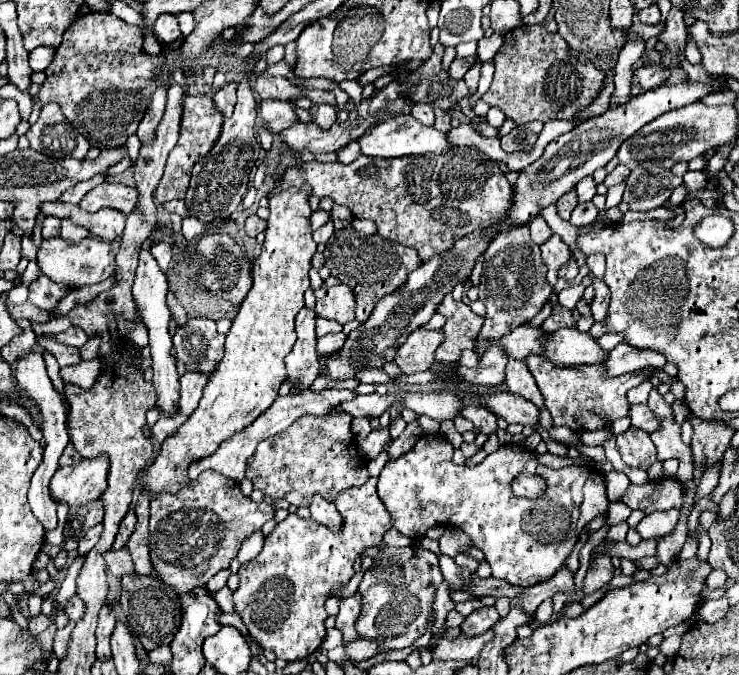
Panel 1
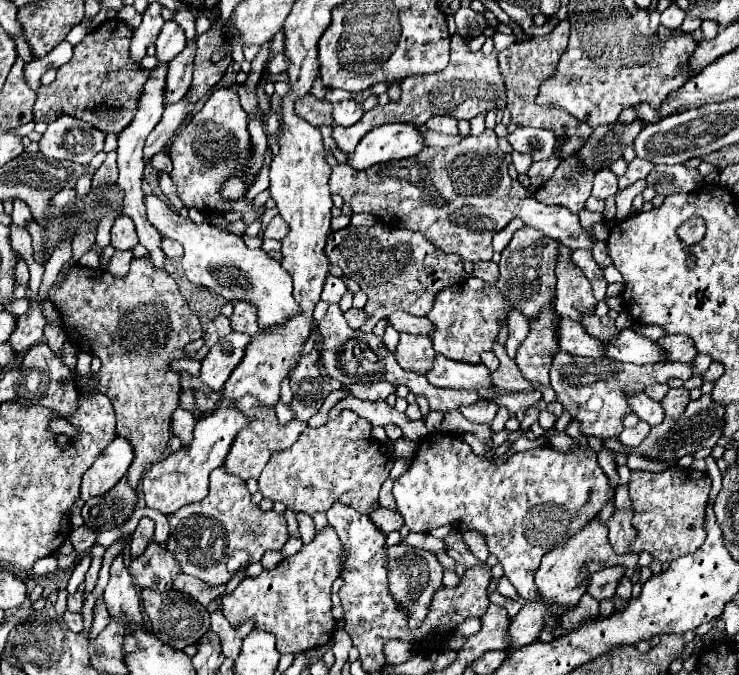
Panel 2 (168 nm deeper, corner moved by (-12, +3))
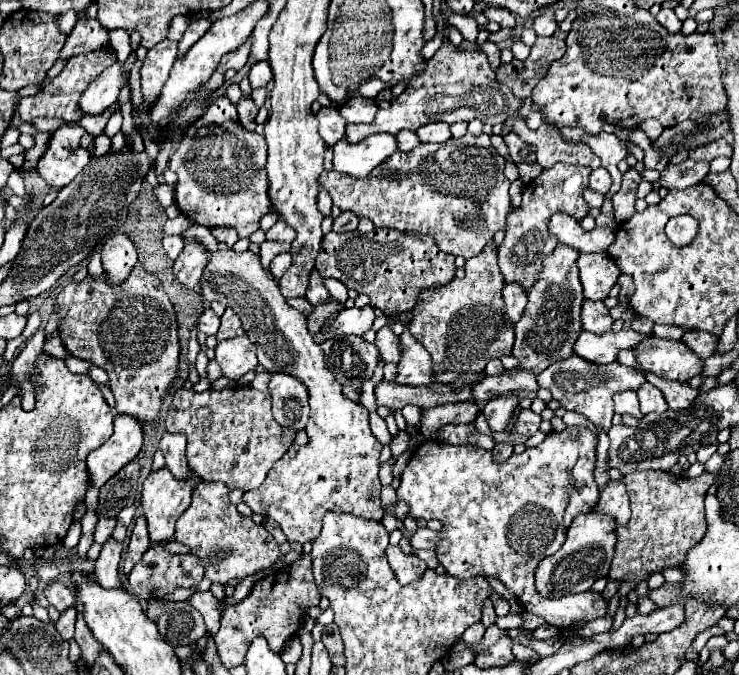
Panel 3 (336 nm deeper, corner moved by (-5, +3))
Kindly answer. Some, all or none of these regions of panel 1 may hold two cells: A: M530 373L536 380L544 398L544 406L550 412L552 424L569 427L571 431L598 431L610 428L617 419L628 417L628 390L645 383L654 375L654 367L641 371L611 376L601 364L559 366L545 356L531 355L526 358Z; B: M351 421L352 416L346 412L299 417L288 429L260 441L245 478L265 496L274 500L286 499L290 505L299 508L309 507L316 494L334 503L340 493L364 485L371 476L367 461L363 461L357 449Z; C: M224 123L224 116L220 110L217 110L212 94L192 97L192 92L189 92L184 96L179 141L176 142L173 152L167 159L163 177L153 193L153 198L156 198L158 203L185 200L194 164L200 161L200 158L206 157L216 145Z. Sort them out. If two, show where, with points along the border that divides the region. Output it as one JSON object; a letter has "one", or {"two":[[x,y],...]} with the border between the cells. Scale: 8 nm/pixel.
{"A":"one","B":"one","C":"one"}

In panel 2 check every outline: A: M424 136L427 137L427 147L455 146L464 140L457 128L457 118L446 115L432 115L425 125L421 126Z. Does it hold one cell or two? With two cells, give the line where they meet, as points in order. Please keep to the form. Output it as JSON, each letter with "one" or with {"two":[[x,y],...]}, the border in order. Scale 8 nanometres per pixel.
{"A":{"two":[[425,125],[427,129],[438,132],[447,134],[458,133]]}}

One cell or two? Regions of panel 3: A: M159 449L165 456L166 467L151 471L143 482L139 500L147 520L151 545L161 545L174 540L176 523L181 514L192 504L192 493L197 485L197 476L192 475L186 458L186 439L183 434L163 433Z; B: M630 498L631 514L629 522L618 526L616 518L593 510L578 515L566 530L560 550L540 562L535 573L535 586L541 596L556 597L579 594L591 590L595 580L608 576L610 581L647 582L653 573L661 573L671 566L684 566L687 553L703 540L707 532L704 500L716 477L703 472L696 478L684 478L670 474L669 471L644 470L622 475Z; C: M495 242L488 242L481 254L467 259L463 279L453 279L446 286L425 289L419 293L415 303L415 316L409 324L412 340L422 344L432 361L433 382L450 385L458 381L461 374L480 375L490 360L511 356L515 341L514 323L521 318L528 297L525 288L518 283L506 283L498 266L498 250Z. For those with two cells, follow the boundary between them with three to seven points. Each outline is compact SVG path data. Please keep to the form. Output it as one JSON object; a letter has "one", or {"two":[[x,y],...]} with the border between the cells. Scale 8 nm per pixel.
{"A":{"two":[[166,467],[178,480],[183,480],[191,475]]},"B":{"two":[[618,526],[615,529],[616,543],[608,575]]},"C":{"two":[[506,283],[501,290],[504,309],[514,322]]}}

